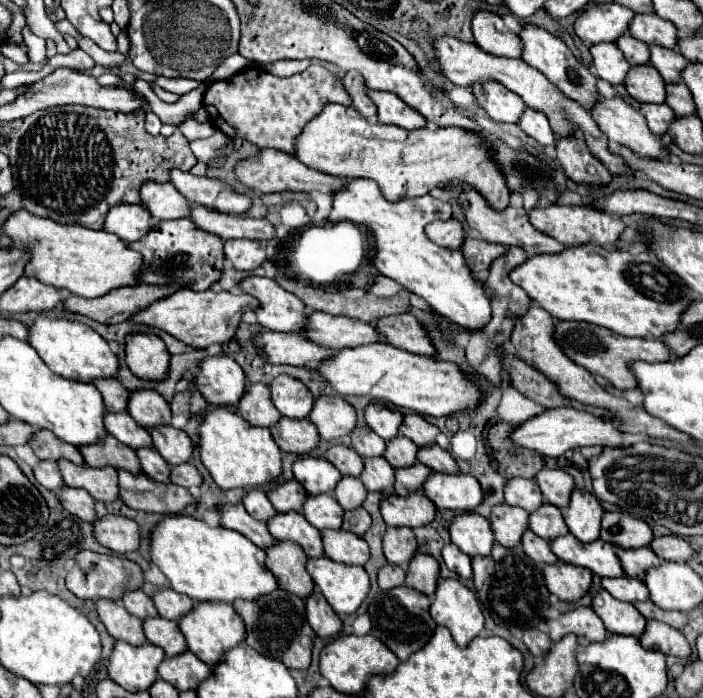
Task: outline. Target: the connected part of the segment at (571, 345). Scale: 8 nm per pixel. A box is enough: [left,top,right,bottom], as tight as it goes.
[555,322,671,390]

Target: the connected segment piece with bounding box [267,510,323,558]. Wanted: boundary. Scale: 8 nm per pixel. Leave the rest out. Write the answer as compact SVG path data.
M291 510L285 514L275 514L271 520L267 520L267 528L275 540L297 542L307 556L311 558L323 556L321 532L315 526L311 526L299 512Z

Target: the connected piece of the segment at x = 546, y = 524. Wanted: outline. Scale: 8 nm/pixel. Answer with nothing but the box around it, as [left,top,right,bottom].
[529,502,569,540]

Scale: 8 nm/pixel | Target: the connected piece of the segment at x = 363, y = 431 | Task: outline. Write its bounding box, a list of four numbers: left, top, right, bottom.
[349,428,385,458]

